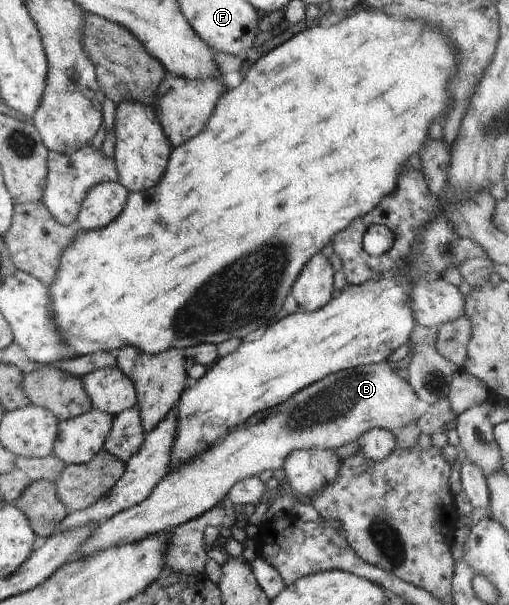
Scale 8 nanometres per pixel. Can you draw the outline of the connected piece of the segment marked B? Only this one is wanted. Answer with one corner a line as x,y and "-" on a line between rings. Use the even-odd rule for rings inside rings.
387,362
337,370
336,373
327,375
324,379
295,393
288,401
283,401
283,404
254,414
246,422
226,430
212,445
204,447
204,451
195,455
191,460
173,465
168,475
159,481
147,499
134,507
117,513
114,517
95,527
86,545
69,561
111,547
136,543
156,534
168,535
173,529
179,528
179,525
202,517
207,511
212,511
228,498
231,489
241,481
259,476
263,471
274,472
277,469
282,469
287,457
290,457
291,453
296,450
311,450
312,448
335,450
358,441
363,433
372,428
387,429
389,432
395,433
404,426
415,423
411,405
416,399
411,385
405,379
404,374
396,370
394,364

